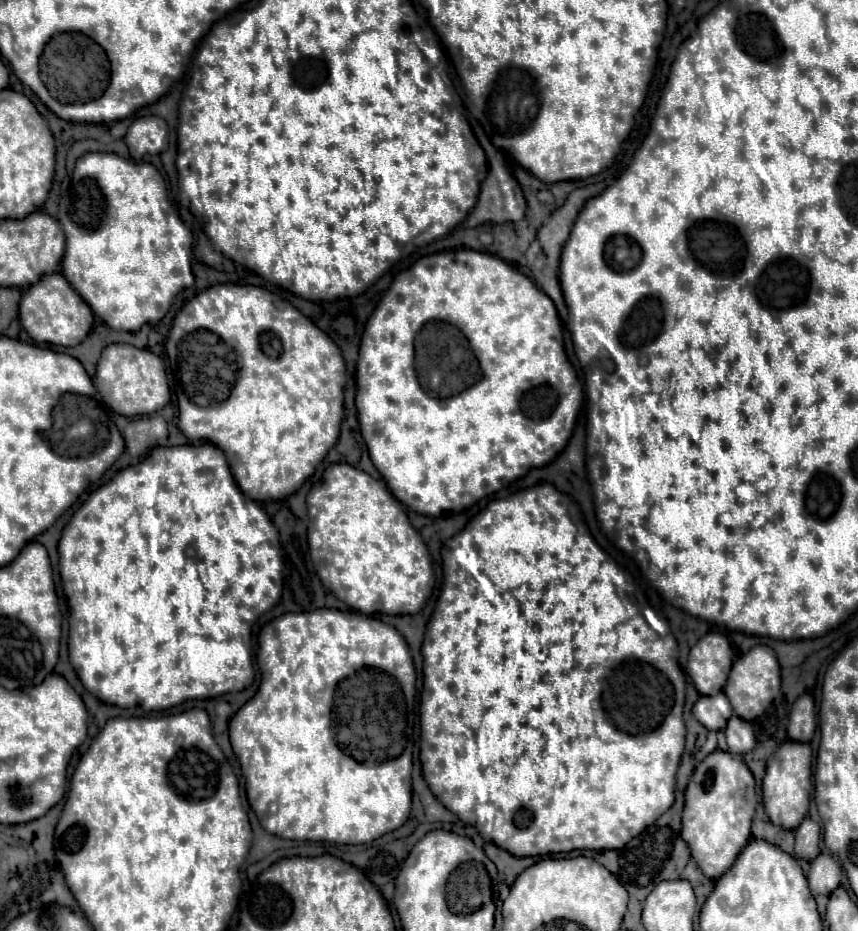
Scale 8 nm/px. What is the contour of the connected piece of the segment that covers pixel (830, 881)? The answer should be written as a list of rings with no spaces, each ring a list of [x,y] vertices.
[[[821,853],[811,861],[811,871],[807,875],[813,895],[829,895],[841,883],[841,865],[831,857]]]

